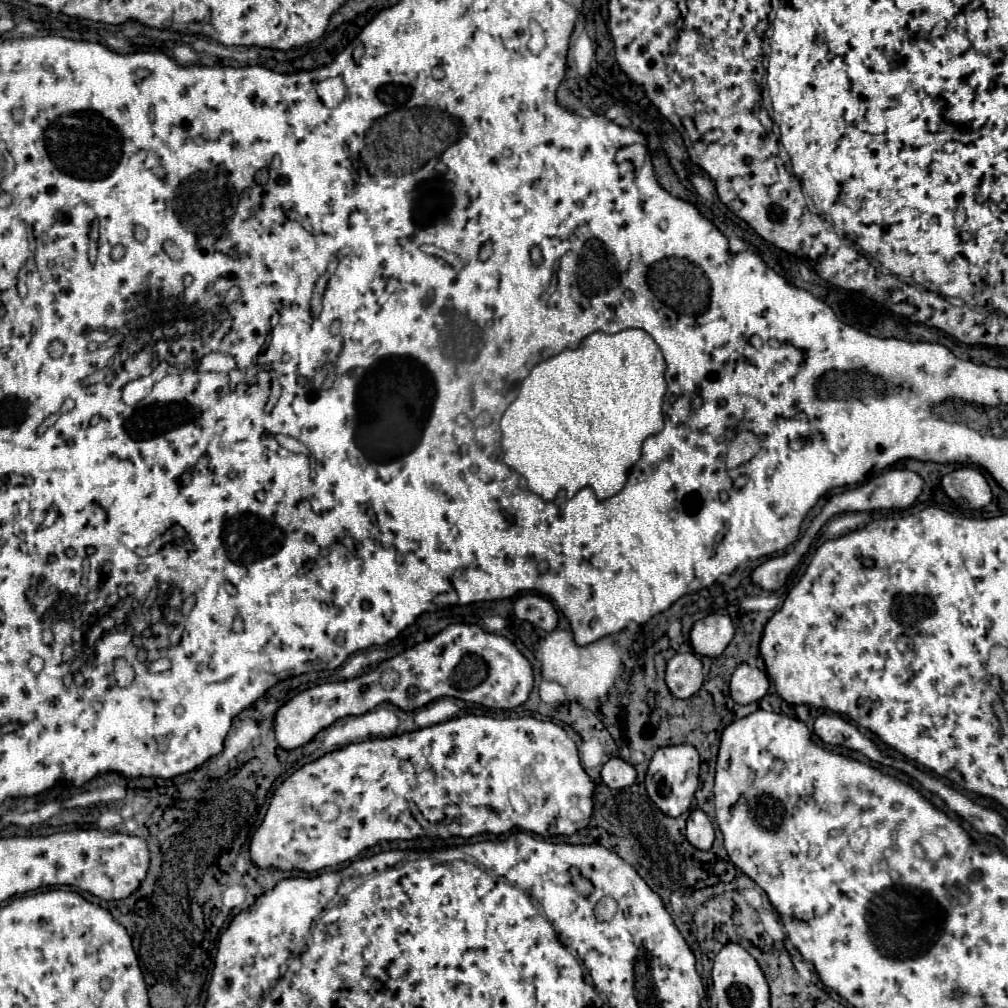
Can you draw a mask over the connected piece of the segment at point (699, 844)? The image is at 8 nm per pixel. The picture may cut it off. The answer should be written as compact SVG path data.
M693 810L687 818L687 840L697 850L711 850L715 838L713 824L703 810Z

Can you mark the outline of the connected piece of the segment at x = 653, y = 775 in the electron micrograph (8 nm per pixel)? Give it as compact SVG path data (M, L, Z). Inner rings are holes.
M689 744L665 746L653 754L645 776L645 788L649 798L661 812L665 812L667 816L681 816L683 812L687 812L697 786L699 786L699 754L693 746Z

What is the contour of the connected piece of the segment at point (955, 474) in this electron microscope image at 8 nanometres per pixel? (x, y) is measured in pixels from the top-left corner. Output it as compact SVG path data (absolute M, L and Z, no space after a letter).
M969 466L949 472L947 476L943 476L941 484L951 500L963 498L967 500L969 508L983 508L993 498L985 476L979 470L969 468Z

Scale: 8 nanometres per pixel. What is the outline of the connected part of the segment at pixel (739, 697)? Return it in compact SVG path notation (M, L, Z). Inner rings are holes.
M741 664L731 676L731 698L737 704L751 704L761 700L769 690L767 676L749 664Z

